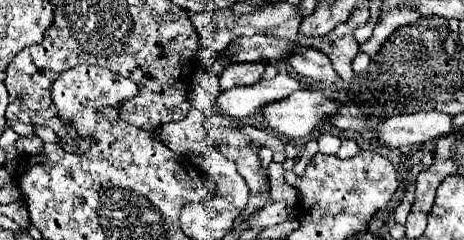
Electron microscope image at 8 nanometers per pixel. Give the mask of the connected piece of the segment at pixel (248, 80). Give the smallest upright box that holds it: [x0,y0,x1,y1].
[219,62,263,90]

